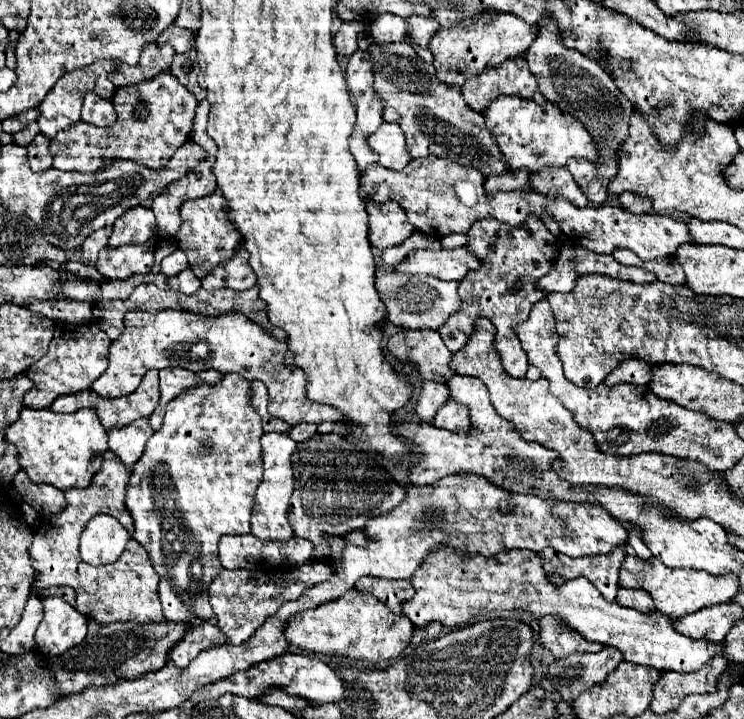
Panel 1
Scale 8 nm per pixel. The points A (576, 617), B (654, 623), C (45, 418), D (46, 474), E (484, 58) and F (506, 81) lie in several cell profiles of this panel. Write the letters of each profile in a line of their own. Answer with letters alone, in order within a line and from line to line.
A B
C D
E
F

